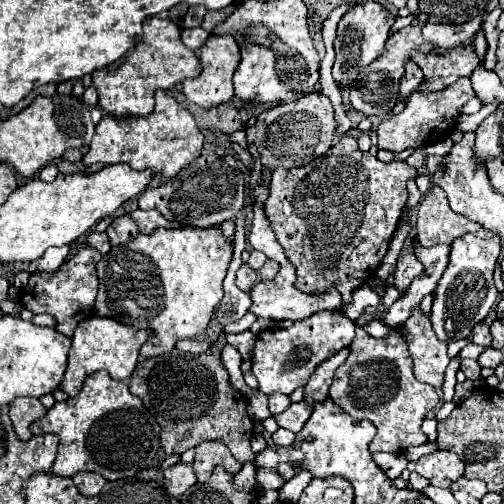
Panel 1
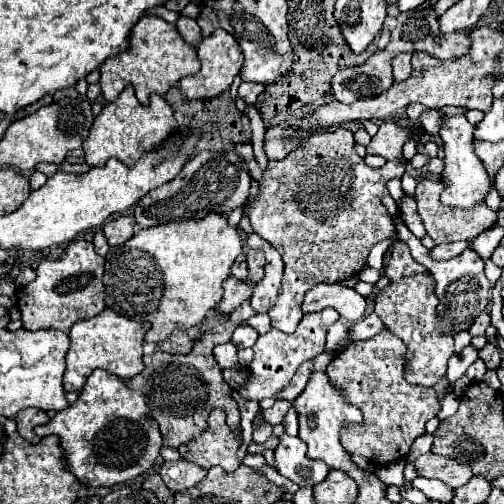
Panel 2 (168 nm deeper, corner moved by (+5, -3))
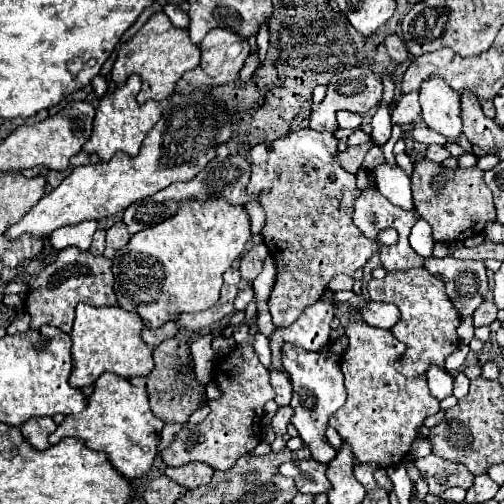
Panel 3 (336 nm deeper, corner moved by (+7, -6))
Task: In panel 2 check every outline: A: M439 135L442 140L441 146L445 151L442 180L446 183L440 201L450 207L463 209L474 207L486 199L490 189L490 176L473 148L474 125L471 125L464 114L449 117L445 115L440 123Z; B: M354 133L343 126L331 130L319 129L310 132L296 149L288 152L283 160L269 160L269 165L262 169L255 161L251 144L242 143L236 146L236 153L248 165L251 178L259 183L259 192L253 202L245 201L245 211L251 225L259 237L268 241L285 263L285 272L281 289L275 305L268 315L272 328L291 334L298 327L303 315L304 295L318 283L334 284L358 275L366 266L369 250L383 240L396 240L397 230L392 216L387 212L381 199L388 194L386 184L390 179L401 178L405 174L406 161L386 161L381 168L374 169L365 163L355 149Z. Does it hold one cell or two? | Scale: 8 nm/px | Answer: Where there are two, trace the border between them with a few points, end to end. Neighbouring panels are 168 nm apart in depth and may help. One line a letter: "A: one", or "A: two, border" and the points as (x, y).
A: one
B: one

